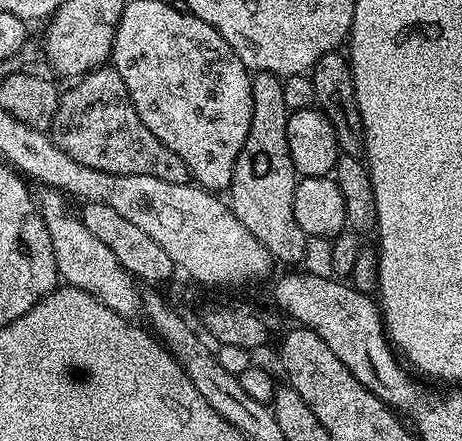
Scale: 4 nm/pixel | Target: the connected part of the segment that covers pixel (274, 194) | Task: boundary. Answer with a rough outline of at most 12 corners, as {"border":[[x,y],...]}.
{"border":[[251,77],[229,207],[276,261],[302,265],[283,82]]}

